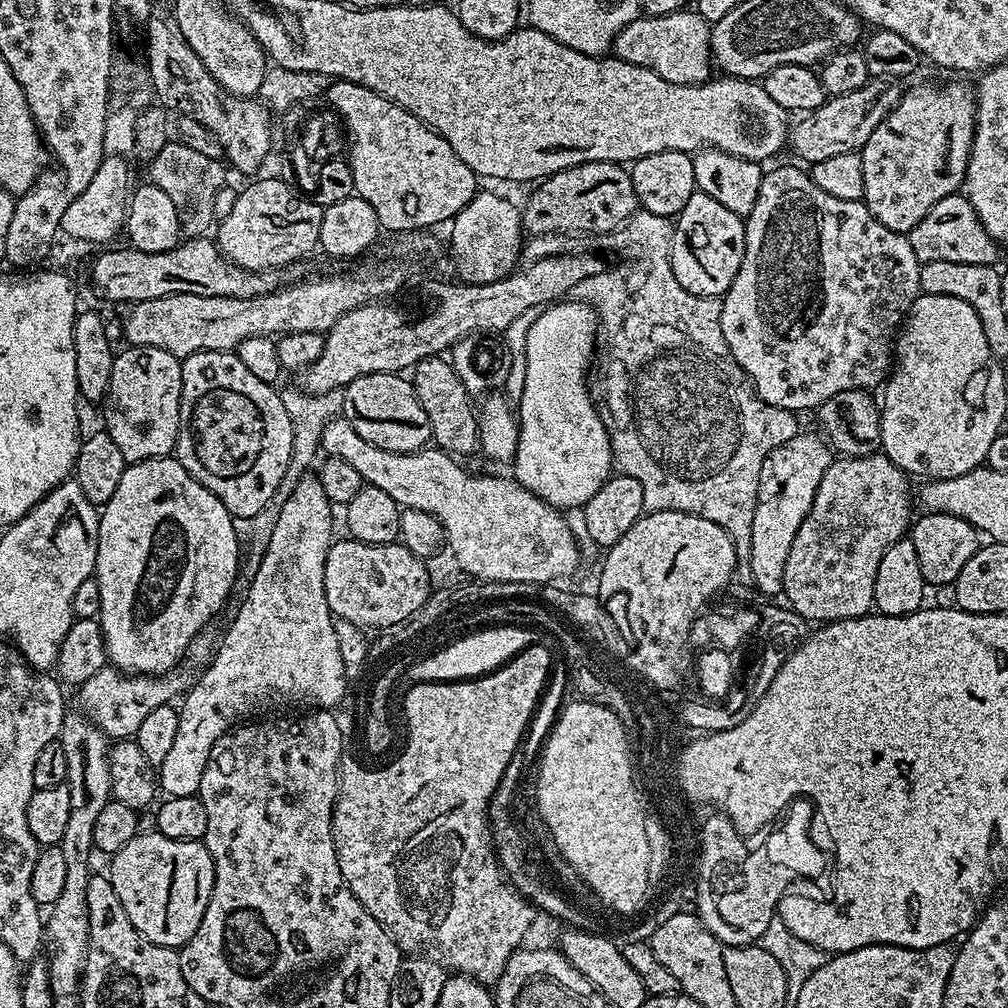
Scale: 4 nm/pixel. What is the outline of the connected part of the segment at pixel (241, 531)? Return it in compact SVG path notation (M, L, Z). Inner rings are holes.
M295 387L292 388L283 389L280 392L282 406L286 406L286 415L290 418L290 426L294 434L294 442L290 450L290 461L287 462L286 473L282 474L282 482L278 482L278 487L274 490L273 497L266 502L266 506L258 514L233 517L235 536L239 540L243 556L240 560L239 573L246 580L251 579L254 575L257 563L262 559L268 543L270 543L270 537L285 503L290 500L290 496L292 496L294 488L298 486L299 480L312 468L312 459L315 458L316 452L318 456L321 451L322 430L326 430L329 422L337 419L344 411L343 391L310 394L309 392L299 391Z

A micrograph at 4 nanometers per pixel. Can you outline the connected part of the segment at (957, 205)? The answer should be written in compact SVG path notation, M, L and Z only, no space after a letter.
M957 194L942 198L942 202L935 204L914 226L906 233L910 246L914 246L914 254L921 264L926 262L966 262L967 264L995 265L996 245L986 234L986 226L978 220L978 214L974 214L974 206L970 206L967 195Z

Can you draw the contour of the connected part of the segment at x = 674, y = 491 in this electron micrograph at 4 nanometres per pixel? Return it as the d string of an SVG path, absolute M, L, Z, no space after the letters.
M637 211L626 230L607 237L610 247L624 252L625 260L586 278L577 286L575 295L592 306L598 321L598 363L594 372L600 375L604 387L603 418L612 439L615 471L642 482L642 502L648 512L693 512L722 526L736 547L737 565L744 566L750 554L750 526L762 462L766 462L770 450L797 436L802 425L796 421L797 413L762 402L751 380L734 362L726 338L722 338L721 301L715 296L690 294L674 278L673 227L669 217Z

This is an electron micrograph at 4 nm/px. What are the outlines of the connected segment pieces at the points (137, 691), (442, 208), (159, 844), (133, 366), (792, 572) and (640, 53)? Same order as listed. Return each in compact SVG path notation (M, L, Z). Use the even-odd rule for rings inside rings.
M211 631L198 633L194 642L188 648L188 654L169 672L160 676L145 676L143 674L129 674L120 671L115 666L105 666L94 674L86 683L79 685L80 704L83 715L87 716L105 736L119 742L135 737L138 726L151 712L158 710L158 706L172 704L177 698L183 697L193 688L199 677L208 668L216 653L218 640L211 636Z
M339 78L329 83L326 98L336 107L335 115L346 129L346 140L348 138L352 143L346 159L354 174L355 195L374 206L374 214L378 214L378 222L385 233L407 234L432 230L435 224L447 225L476 197L476 172L470 170L470 166L466 166L466 162L462 162L458 154L454 154L454 146L450 146L446 138L442 138L430 125L423 124L417 116L410 114L410 110L398 106L390 98L366 86Z
M158 831L141 832L111 857L110 879L122 910L126 910L126 918L134 922L137 930L158 946L179 950L196 933L202 914L206 914L214 890L214 862L201 841L166 838Z
M128 346L125 349L125 352L116 352L108 395L102 404L103 427L108 436L114 438L128 464L171 457L180 433L180 399L184 389L181 357L154 346Z
M883 454L833 459L826 474L822 474L822 482L818 482L818 494L814 494L810 514L806 514L802 526L798 526L794 546L790 546L790 554L786 557L782 596L788 599L785 600L787 607L809 622L856 620L873 611L878 562L882 562L882 554L886 554L894 542L905 539L914 520L914 488L908 483L908 473L894 466L894 462Z
M695 10L671 12L665 16L642 14L616 35L611 51L615 59L650 68L666 82L675 84L702 84L714 72L712 30L708 21L703 20Z

